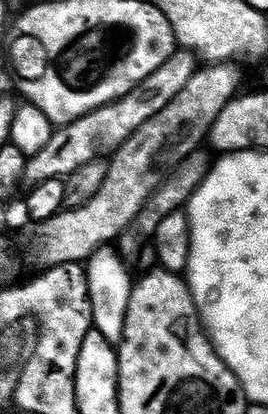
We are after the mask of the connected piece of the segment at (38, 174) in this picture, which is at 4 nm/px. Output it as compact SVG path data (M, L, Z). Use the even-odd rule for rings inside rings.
M183 48L177 51L177 54L170 55L141 86L136 86L133 90L131 87L127 93L109 102L107 106L99 106L67 126L59 127L50 142L27 159L26 178L29 178L29 183L39 184L51 178L67 179L68 175L84 165L115 154L123 142L130 140L130 136L134 136L134 132L142 128L142 124L158 116L162 108L169 106L179 96L184 85L198 69L198 59L192 51Z

